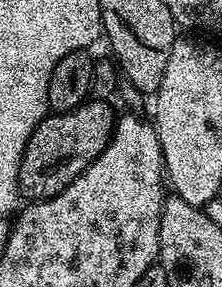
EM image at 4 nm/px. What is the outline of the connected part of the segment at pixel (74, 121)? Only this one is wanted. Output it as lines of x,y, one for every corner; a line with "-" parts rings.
89,98
73,112
45,116
34,130
30,142
26,142
18,170
18,192
23,199
25,196
25,201
54,198
66,190
66,186
70,186
70,182
74,182
74,178
78,178
78,174
90,166
90,162
99,158
116,130
117,113
112,112
112,106
107,100

